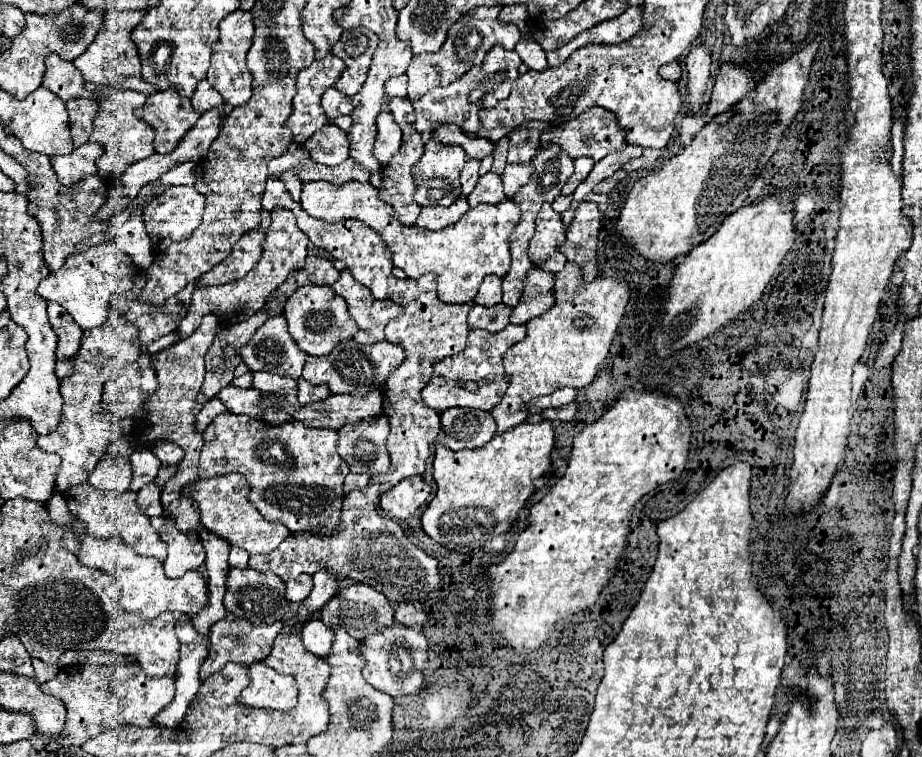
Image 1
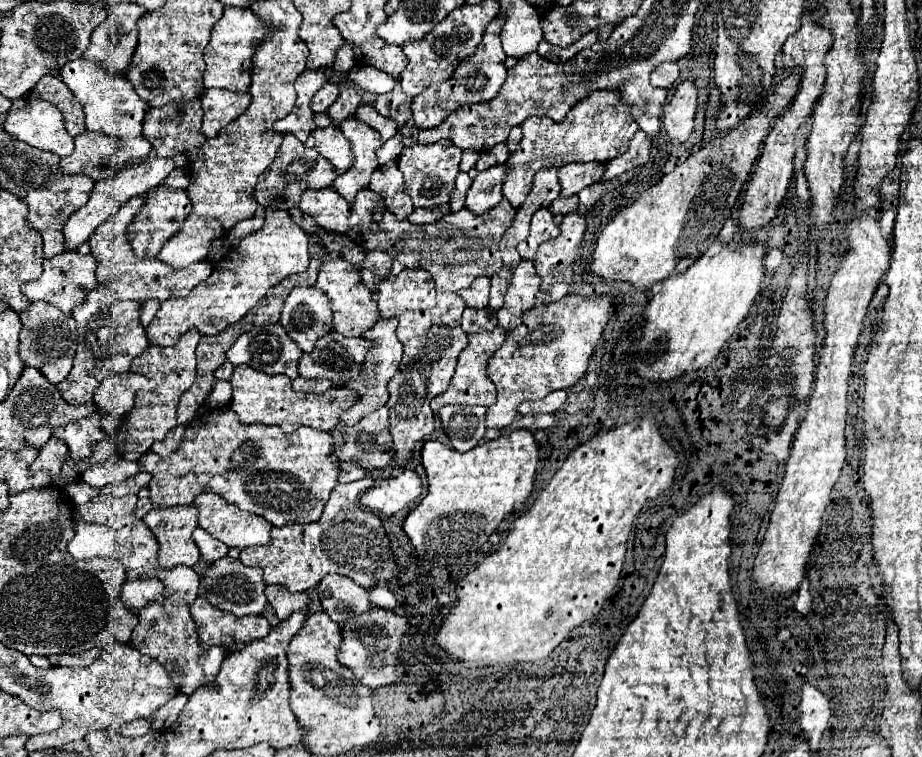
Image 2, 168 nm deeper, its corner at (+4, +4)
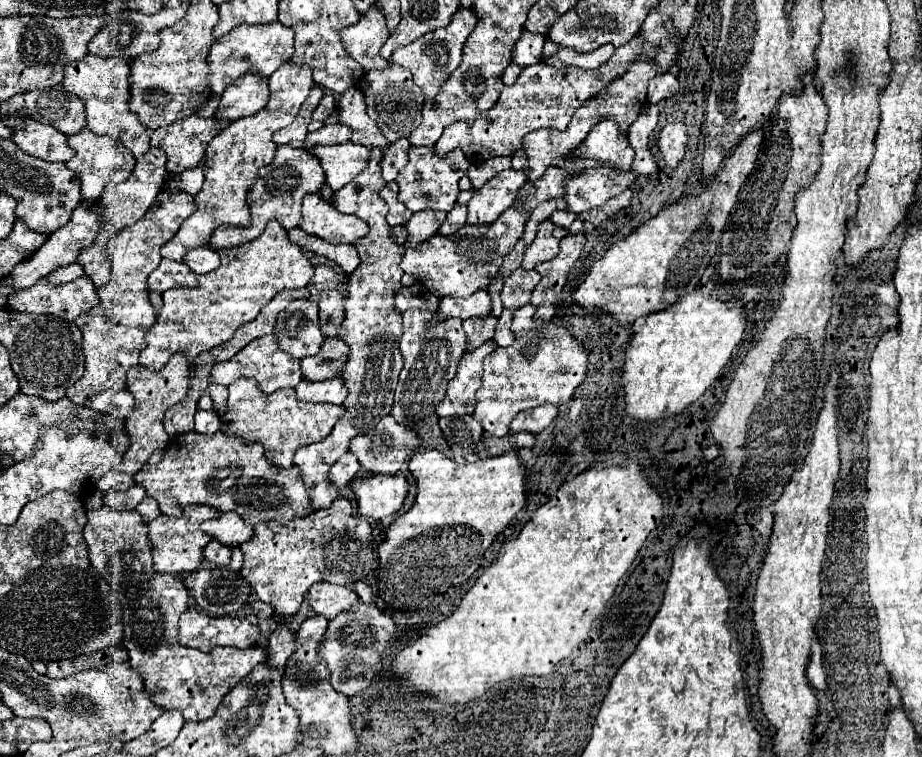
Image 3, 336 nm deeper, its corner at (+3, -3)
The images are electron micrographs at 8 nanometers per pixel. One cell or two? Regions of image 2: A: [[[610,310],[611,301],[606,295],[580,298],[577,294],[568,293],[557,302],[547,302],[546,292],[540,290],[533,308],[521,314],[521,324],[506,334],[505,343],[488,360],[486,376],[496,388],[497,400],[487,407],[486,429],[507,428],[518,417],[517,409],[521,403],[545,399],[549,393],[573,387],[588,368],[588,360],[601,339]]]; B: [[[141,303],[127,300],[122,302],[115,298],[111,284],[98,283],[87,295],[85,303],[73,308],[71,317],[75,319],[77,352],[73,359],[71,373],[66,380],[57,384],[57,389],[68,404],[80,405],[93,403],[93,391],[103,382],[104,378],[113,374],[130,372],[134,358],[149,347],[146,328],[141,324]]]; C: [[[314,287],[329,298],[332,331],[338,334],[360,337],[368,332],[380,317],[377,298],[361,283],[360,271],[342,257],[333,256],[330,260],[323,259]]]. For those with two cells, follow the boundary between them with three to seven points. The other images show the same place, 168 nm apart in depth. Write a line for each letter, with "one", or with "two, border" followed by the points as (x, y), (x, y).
A: one
B: one
C: one

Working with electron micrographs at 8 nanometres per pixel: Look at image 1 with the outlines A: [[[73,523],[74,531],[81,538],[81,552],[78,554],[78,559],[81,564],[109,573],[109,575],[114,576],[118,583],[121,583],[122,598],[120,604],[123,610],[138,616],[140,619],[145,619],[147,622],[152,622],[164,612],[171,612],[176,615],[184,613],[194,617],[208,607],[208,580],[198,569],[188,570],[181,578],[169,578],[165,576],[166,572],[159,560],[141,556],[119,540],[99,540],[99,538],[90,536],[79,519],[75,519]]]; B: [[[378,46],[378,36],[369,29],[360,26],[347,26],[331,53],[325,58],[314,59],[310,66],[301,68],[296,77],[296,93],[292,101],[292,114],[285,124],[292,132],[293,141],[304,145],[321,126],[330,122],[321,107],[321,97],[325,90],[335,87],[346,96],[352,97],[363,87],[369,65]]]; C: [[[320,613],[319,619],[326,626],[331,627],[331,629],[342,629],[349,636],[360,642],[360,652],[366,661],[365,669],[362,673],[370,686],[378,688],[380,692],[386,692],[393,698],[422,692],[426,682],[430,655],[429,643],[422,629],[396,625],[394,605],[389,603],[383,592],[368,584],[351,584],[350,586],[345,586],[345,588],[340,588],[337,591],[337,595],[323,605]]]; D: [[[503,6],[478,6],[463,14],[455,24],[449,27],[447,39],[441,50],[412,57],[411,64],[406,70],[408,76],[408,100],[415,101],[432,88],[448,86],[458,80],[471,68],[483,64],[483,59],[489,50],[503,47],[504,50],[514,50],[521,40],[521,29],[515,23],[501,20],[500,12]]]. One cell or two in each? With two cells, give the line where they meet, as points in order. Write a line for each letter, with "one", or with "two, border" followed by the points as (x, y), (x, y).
A: one
B: two, border (331, 53), (335, 54), (344, 64), (344, 69), (334, 86)
C: two, border (395, 625), (387, 627), (382, 631), (371, 633), (360, 642)
D: one

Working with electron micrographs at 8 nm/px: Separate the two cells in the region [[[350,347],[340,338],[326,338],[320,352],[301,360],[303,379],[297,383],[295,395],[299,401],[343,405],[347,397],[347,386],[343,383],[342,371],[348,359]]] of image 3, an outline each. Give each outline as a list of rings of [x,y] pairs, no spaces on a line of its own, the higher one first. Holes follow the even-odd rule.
[[[326,338],[320,352],[301,360],[301,373],[308,381],[324,381],[341,377],[350,347],[340,338]]]
[[[341,377],[316,382],[303,378],[297,383],[295,395],[299,401],[343,405],[347,397],[347,386]]]

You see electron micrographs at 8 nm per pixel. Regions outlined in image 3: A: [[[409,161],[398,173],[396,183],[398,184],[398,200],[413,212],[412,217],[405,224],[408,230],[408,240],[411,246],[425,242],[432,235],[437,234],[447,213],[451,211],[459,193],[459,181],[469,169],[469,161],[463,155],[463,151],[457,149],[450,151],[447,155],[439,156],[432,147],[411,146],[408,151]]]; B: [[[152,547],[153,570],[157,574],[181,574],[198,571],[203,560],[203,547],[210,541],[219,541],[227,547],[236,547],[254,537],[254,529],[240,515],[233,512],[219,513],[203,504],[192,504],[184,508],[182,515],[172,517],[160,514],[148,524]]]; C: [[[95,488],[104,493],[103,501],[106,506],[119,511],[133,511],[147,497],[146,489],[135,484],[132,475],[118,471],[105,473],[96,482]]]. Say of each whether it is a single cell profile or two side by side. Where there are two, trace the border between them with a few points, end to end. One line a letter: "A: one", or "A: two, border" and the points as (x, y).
A: two, border (413, 213), (417, 210), (432, 209), (442, 210), (446, 214)
B: two, border (219, 513), (207, 518), (200, 525), (200, 529), (212, 540)
C: two, border (134, 484), (124, 490), (111, 490), (104, 494)

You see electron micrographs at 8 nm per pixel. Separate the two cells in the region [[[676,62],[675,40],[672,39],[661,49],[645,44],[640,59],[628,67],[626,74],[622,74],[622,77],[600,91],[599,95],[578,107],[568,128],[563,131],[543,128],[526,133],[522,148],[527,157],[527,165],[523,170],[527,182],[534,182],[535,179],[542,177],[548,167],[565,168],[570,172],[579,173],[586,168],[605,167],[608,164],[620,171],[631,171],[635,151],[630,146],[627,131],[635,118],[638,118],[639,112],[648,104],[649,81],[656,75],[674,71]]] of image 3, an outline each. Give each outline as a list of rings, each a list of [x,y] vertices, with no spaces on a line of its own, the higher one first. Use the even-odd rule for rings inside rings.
[[[671,40],[666,47],[657,49],[650,44],[645,44],[642,55],[638,61],[634,61],[626,70],[626,74],[610,83],[600,91],[599,95],[588,99],[577,111],[572,115],[572,119],[568,124],[568,128],[563,131],[557,131],[553,128],[543,128],[530,131],[524,135],[523,151],[527,157],[527,165],[523,172],[526,174],[527,182],[534,182],[544,175],[548,167],[565,168],[570,172],[580,172],[586,168],[605,167],[606,163],[601,160],[591,160],[589,158],[581,158],[573,155],[574,150],[582,144],[590,128],[600,123],[604,119],[615,121],[619,127],[619,131],[627,136],[627,131],[630,129],[630,124],[634,123],[635,118],[638,118],[639,112],[648,104],[647,89],[649,81],[656,75],[674,71],[676,69],[677,50],[675,49],[675,40]]]
[[[604,119],[590,128],[590,133],[573,155],[601,160],[620,171],[631,171],[635,151],[615,121]]]

